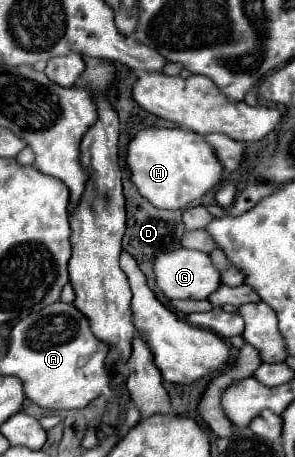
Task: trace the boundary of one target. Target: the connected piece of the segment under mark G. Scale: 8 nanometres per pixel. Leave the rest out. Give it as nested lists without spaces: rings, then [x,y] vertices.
[[[175,248],[175,252],[163,252],[163,256],[157,256],[155,280],[169,300],[175,300],[175,298],[205,300],[209,298],[211,292],[215,292],[221,286],[221,274],[213,266],[211,256],[199,250],[189,250],[189,248]]]

